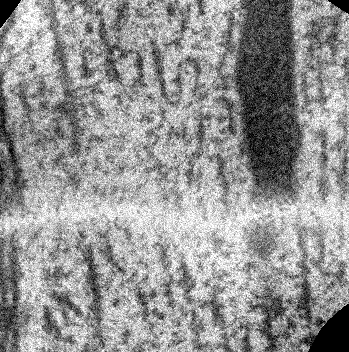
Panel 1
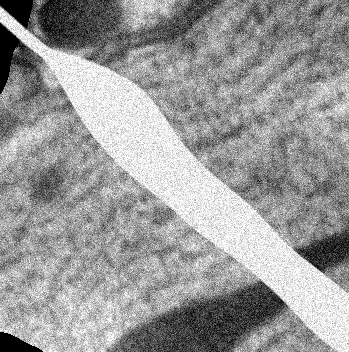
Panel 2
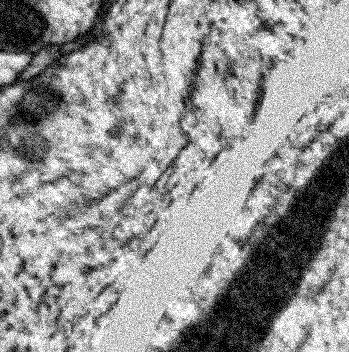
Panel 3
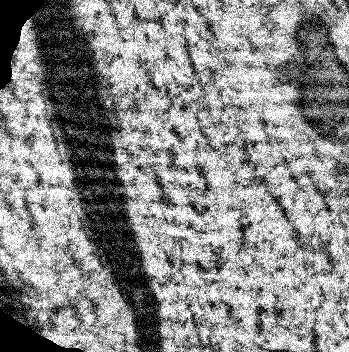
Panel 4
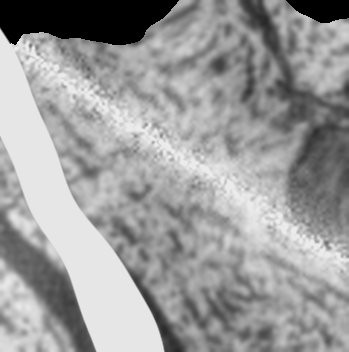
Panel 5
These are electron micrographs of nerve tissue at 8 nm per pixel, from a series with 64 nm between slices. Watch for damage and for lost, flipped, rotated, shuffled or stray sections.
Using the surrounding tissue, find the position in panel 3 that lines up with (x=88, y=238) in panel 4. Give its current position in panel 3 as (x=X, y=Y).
(x=327, y=245)

